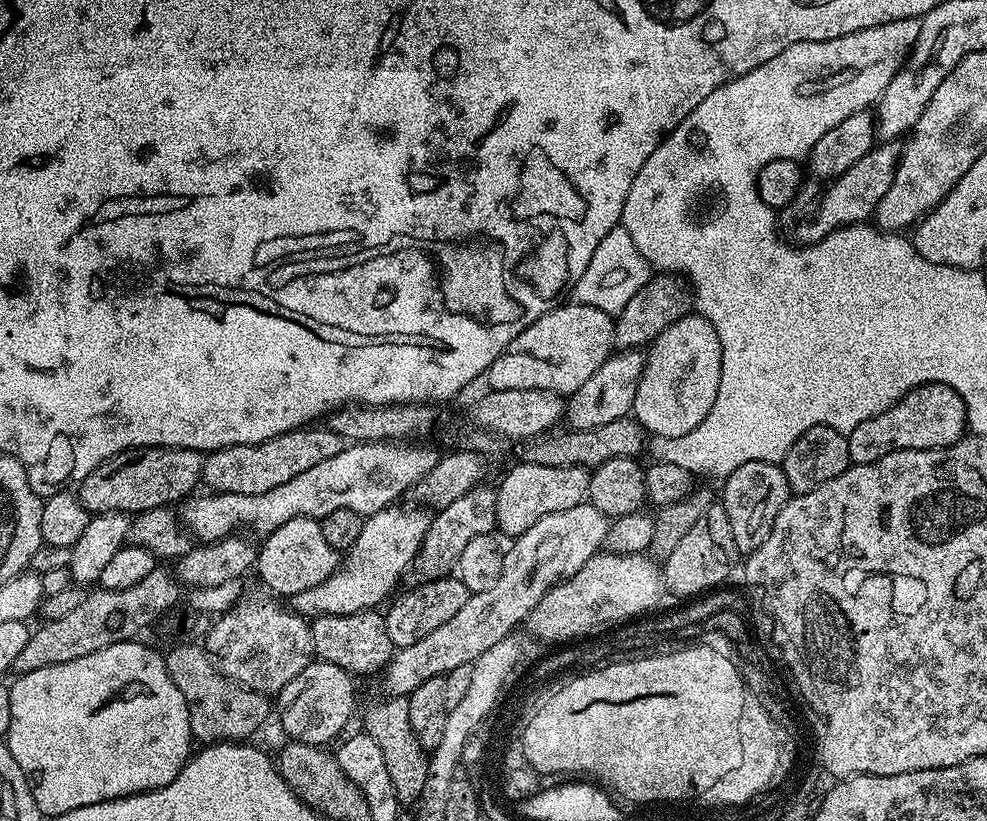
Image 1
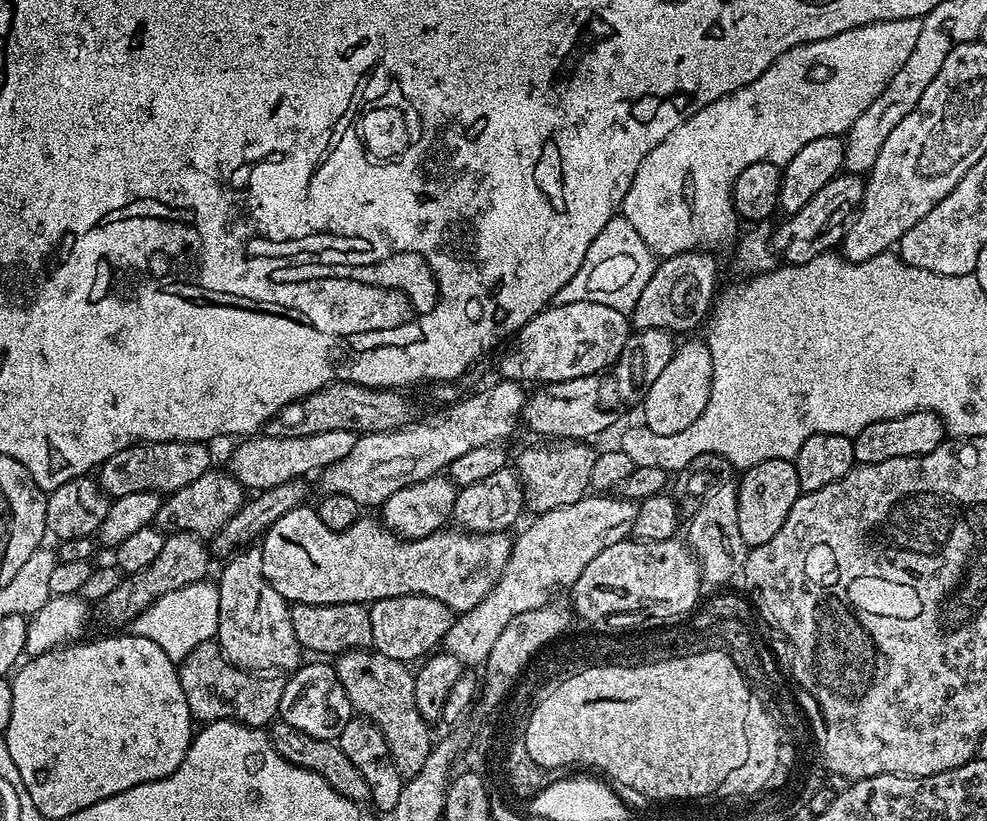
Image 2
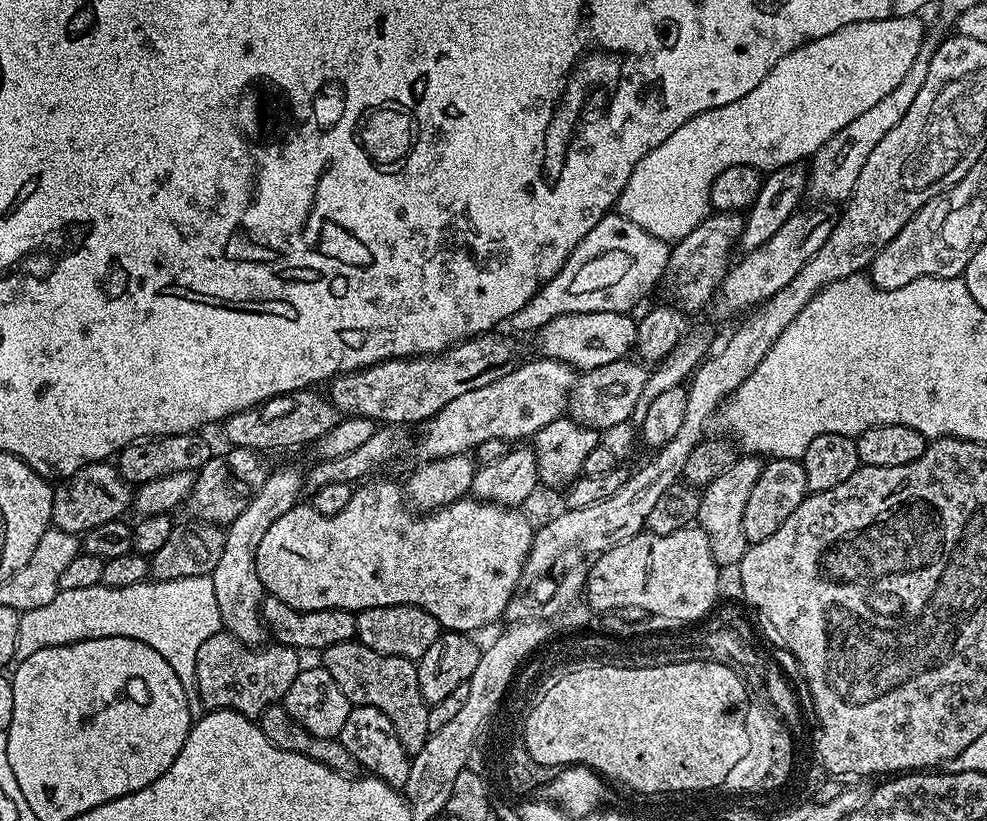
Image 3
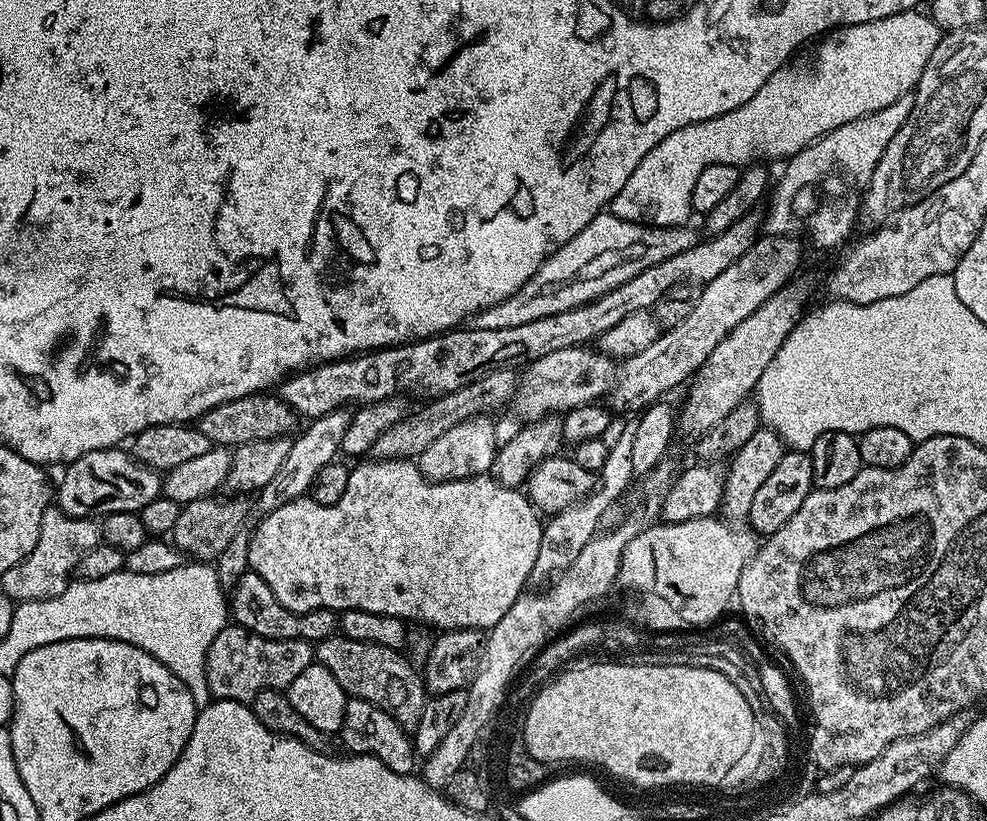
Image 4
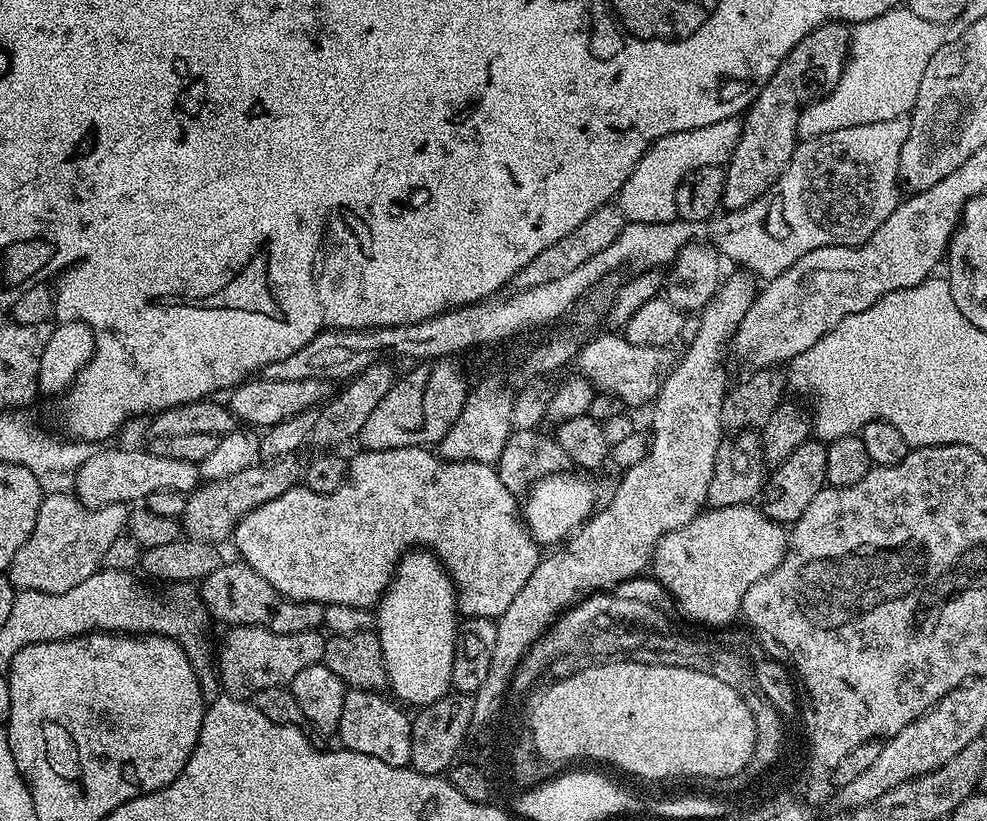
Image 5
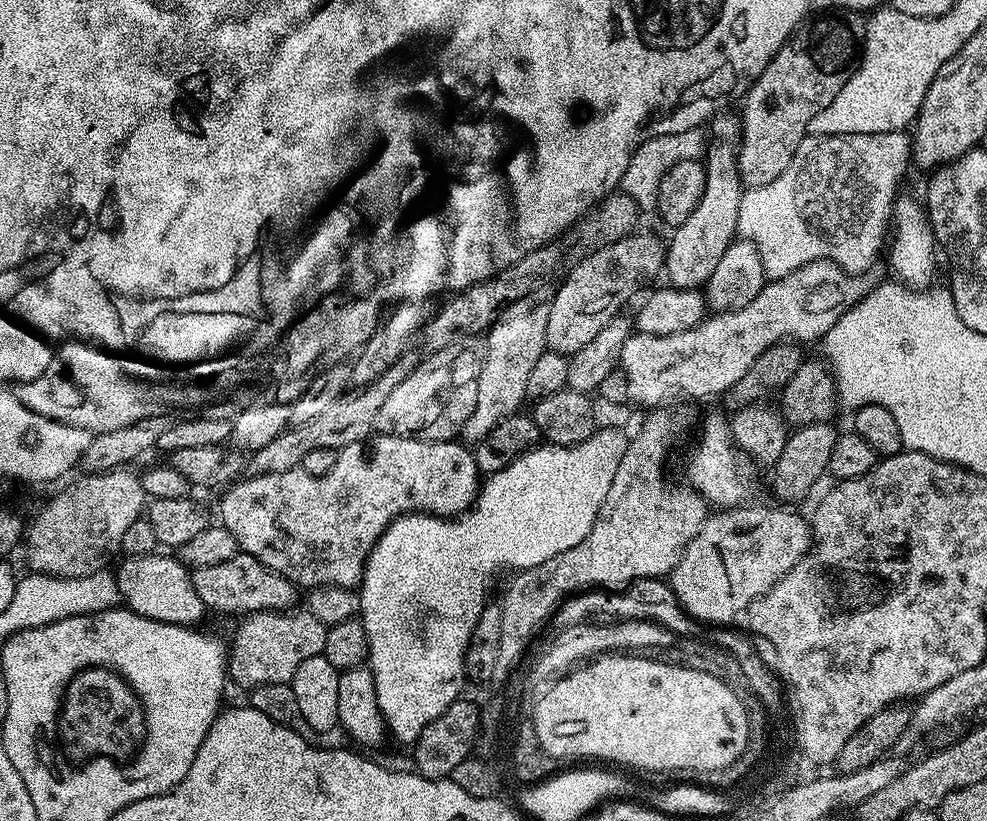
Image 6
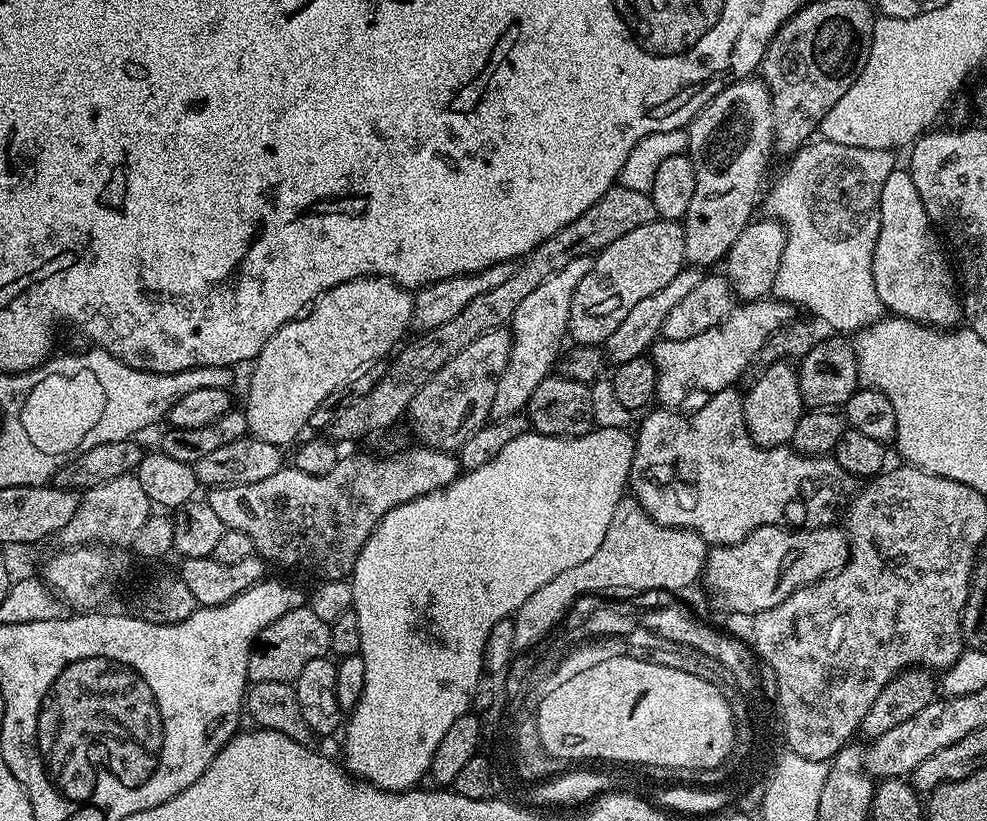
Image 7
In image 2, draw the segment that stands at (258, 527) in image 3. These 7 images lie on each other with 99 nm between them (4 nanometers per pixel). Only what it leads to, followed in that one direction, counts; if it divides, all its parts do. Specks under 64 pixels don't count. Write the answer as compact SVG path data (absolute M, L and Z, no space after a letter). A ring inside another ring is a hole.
M248 546L227 557L224 569L220 572L218 587L220 601L218 602L218 630L215 641L224 652L224 657L234 666L243 668L246 672L261 674L288 674L300 667L302 649L298 638L294 638L294 624L290 622L290 604L266 582L262 574L262 554L259 547Z

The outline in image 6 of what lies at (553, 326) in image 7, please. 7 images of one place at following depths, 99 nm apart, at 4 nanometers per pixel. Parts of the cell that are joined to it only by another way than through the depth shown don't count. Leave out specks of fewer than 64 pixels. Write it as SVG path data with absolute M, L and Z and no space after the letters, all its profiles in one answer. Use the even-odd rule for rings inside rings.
M536 298L519 300L505 308L488 329L488 354L480 370L478 406L463 431L473 442L484 441L507 416L523 409L524 399L530 396L532 375L548 348L548 309L547 303L539 304Z

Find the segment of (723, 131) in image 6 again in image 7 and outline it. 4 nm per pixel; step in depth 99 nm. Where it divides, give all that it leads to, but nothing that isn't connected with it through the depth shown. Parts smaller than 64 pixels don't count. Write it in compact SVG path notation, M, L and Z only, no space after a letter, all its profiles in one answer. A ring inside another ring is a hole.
M763 79L737 80L726 85L712 101L705 104L686 131L687 155L692 157L696 189L694 199L690 202L690 210L686 210L682 221L686 238L684 258L692 266L716 264L719 260L721 263L727 257L730 246L738 242L738 234L742 234L744 227L753 219L752 207L760 196L760 183L764 180L768 159L774 156L776 131L772 117L772 95L768 93Z

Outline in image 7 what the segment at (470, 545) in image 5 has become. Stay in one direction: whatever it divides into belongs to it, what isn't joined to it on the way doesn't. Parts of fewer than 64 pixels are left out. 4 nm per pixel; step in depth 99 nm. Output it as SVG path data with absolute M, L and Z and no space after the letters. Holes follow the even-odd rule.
M418 446L393 456L352 456L341 458L325 476L311 476L298 471L295 466L285 466L278 474L270 474L263 482L250 482L246 486L214 488L207 493L208 505L214 514L222 518L225 529L241 531L249 535L255 551L269 565L281 564L284 568L305 568L317 572L326 580L342 580L351 577L358 554L382 517L399 504L417 500L431 492L437 492L454 483L461 475L460 461L451 451Z

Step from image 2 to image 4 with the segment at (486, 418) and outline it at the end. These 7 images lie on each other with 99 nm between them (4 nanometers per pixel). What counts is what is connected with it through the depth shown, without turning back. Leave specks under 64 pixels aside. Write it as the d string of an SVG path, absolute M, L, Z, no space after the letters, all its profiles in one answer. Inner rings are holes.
M592 346L554 350L546 358L527 365L519 377L514 397L515 415L531 422L549 414L563 414L583 404L595 404L607 397L616 380L618 368L611 356Z

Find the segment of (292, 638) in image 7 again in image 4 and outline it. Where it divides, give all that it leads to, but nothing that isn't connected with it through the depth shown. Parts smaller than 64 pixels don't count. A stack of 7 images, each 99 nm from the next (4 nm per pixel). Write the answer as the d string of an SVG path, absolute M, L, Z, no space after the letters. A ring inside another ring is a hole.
M232 622L220 631L214 642L210 642L210 650L206 654L206 682L217 700L250 702L264 688L288 689L290 682L294 682L294 678L298 678L298 674L302 674L302 670L306 670L306 666L313 662L314 648L307 640L262 638L262 634L254 634Z

